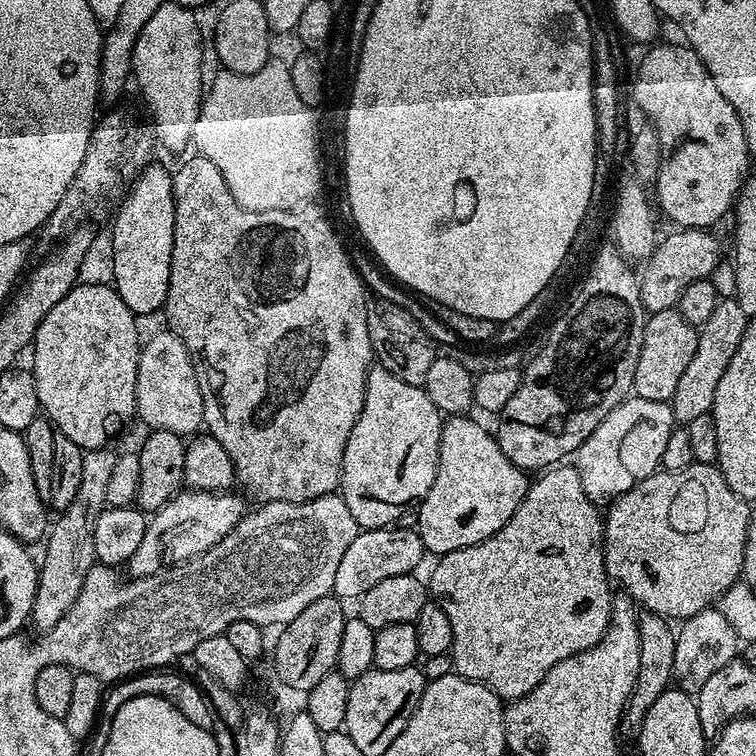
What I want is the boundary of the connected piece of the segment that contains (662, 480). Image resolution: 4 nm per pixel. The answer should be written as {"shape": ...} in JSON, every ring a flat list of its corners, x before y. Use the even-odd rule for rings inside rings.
{"shape":[[694,462,681,472,658,470,626,494,616,497,607,508,604,561,608,579,619,587,621,584,624,587,621,589,643,611,663,616,669,622,683,622,702,609,713,607,741,579,750,504,730,490,719,467]]}

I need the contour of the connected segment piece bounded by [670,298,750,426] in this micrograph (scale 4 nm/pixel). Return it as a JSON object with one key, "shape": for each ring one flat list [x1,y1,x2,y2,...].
{"shape":[[722,298,718,306,714,306,714,314,706,318,706,322,698,328,698,350,694,358,690,358,690,366,682,372,678,382,678,390,674,390,671,398,672,412,681,425,687,426,698,414,712,411,714,390,718,390,718,382,722,382,722,374,726,366,734,358,742,338,746,334,746,326,750,317,742,310,740,303,734,298]]}

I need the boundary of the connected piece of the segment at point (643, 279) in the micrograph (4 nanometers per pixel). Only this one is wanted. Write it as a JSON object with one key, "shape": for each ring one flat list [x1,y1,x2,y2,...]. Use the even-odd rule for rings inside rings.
{"shape":[[680,228,672,230,668,237,661,239,643,265,644,276,639,277,640,297,645,313,670,310,679,305,682,290,690,286,690,282,707,280,712,271,720,264,720,240,715,231,703,228]]}

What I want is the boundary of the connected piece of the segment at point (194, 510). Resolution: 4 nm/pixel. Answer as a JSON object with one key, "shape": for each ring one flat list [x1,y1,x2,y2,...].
{"shape":[[232,490,177,492,175,498,166,502,166,506,159,508,149,519,146,535,142,537,138,550,134,550,134,558,130,558,126,565,127,575,132,578,153,576,155,572,163,572,169,566,193,560,222,542,222,538,226,538,226,534,230,534,230,530,234,530,234,526,238,526,238,522,246,514,246,507,234,493]]}

